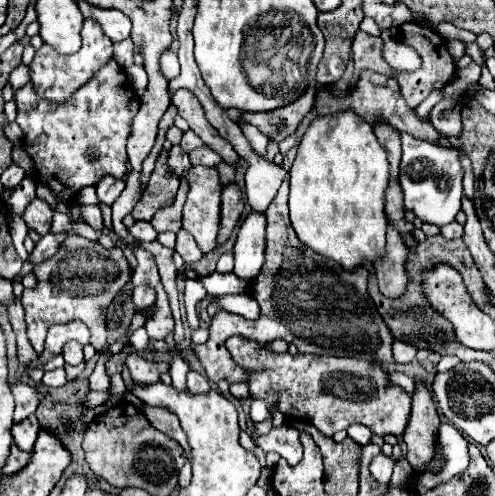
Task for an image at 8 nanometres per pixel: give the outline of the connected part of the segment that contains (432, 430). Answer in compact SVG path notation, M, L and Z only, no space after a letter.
M414 380L412 412L404 430L404 442L408 446L406 458L412 468L422 470L434 456L438 426L440 426L440 418L434 400L430 396L430 390L426 388L426 382Z

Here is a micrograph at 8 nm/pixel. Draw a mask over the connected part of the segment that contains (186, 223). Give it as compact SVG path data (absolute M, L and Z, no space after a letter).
M194 166L188 172L190 192L182 212L182 228L194 234L198 248L206 254L214 250L220 220L222 182L218 168Z

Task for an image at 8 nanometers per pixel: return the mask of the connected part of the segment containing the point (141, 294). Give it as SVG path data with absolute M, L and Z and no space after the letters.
M136 286L134 288L134 306L136 308L150 308L156 302L156 290L150 286Z

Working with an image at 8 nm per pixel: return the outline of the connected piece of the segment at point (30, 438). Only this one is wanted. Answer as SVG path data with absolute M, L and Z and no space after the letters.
M28 416L26 420L14 424L12 426L12 436L14 436L14 442L18 444L18 448L24 450L24 452L32 452L38 430L40 430L40 424L38 424L36 416Z

